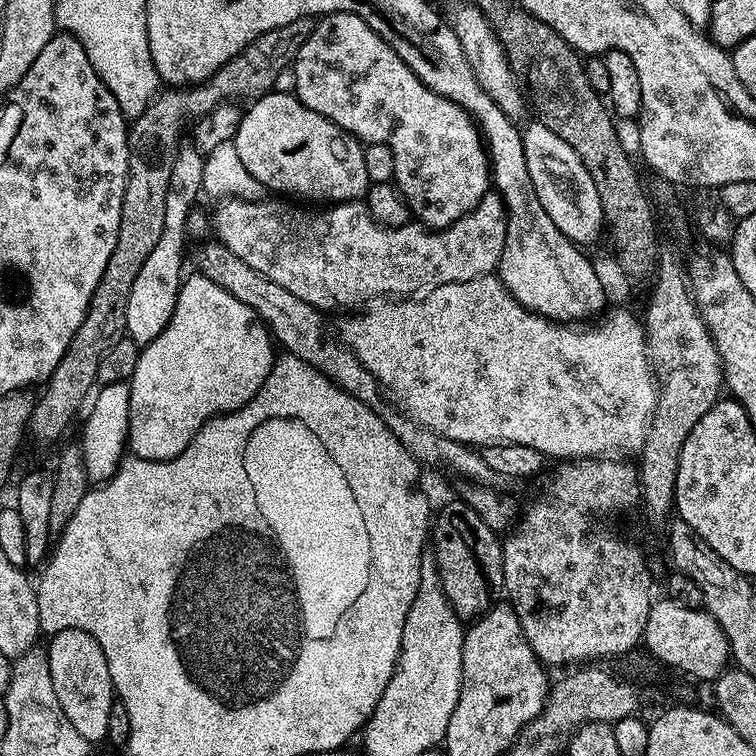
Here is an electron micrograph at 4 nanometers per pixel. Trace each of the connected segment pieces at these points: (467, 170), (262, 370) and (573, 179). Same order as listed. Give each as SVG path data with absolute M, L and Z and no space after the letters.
M333 12L323 17L313 27L310 38L306 38L306 42L298 50L294 61L295 72L296 89L294 89L294 95L300 103L305 104L310 110L322 114L331 124L336 124L342 131L355 136L357 140L364 144L384 144L390 150L390 154L394 154L394 174L392 175L392 180L397 190L404 195L404 200L409 208L411 208L413 217L423 224L425 228L429 230L449 228L454 222L458 222L458 218L462 218L467 212L474 210L478 206L480 199L490 190L490 157L487 147L482 143L482 133L477 128L475 120L464 109L458 107L457 104L450 102L446 97L438 95L434 90L430 90L425 86L408 69L406 62L402 62L402 58L398 58L398 54L394 54L394 50L390 45L367 22L355 16L354 13Z
M192 274L189 280L187 277L181 283L170 322L154 342L143 345L130 381L127 447L131 455L142 460L173 460L182 454L207 420L235 412L258 394L274 363L272 348L273 337L246 302L238 302L234 294L210 278L199 274Z
M532 122L528 129L526 127L523 129L522 135L526 166L534 182L534 194L538 194L538 202L542 202L542 210L550 214L550 222L554 222L554 226L558 226L558 230L562 230L562 234L566 234L566 238L574 244L587 246L594 243L599 238L600 231L602 234L606 228L602 202L598 198L598 190L594 190L594 178L586 174L586 166L582 166L570 142L562 142L562 138L558 138L558 134L554 134L554 130L550 130L545 124Z

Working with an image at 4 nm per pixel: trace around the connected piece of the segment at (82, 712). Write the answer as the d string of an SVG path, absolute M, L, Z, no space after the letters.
M62 630L46 644L53 678L54 693L63 713L70 718L76 730L88 741L103 741L109 725L110 706L114 701L114 689L110 678L110 666L102 646L86 630Z

